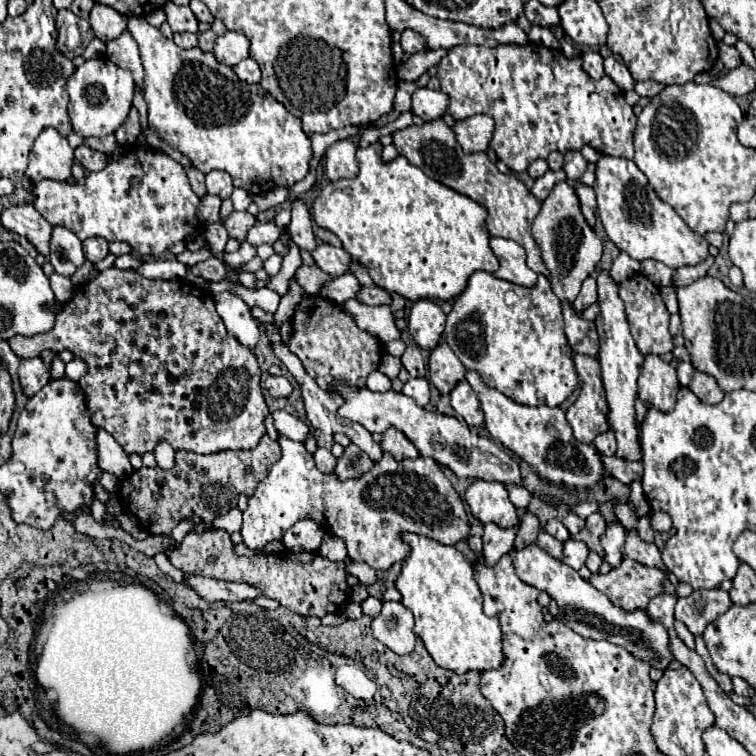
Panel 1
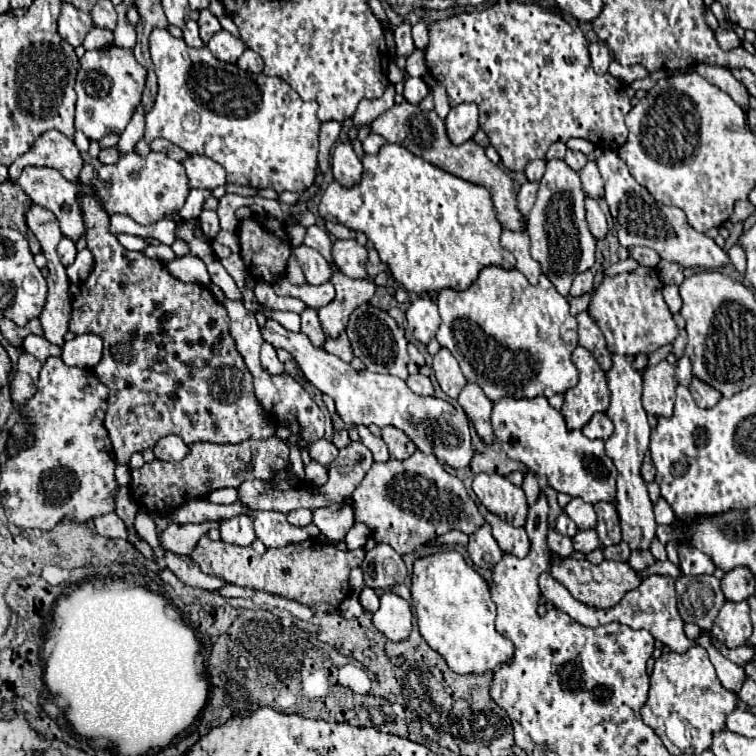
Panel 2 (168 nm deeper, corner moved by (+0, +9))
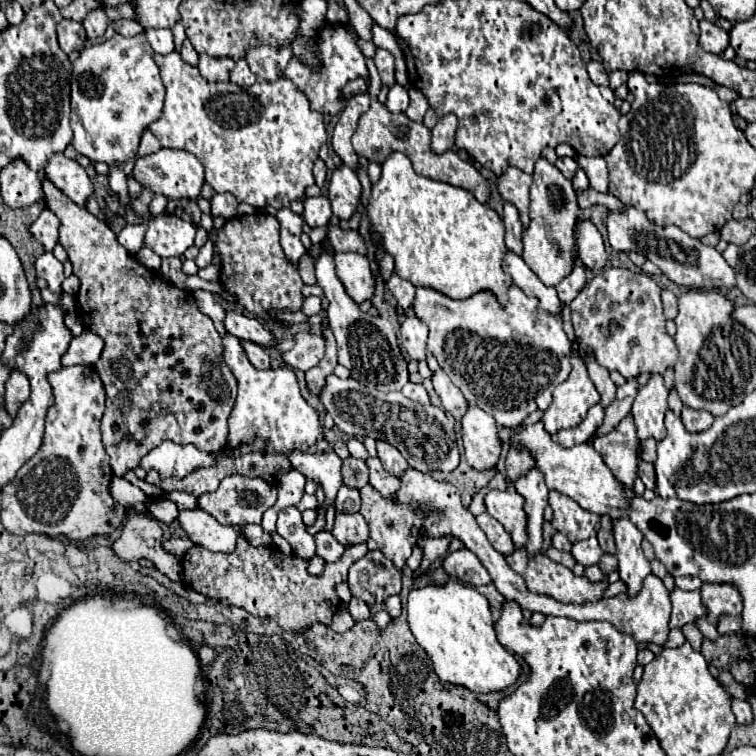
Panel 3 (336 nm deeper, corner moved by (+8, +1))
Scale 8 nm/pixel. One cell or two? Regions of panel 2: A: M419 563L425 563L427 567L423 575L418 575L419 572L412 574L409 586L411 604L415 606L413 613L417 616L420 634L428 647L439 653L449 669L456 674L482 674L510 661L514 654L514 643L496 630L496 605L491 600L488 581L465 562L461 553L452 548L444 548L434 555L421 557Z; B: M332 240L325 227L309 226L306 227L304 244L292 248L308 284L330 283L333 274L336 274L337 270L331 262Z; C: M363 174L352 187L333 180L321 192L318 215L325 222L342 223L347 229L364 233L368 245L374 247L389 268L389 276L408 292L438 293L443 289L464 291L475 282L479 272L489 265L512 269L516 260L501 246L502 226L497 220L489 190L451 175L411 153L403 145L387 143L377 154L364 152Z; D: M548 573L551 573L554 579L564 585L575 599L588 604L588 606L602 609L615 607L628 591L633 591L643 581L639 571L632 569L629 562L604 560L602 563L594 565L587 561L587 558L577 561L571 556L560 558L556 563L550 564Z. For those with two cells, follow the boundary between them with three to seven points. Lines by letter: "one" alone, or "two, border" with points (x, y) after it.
A: one
B: two, border (303, 244), (314, 248), (330, 261)
C: one
D: one

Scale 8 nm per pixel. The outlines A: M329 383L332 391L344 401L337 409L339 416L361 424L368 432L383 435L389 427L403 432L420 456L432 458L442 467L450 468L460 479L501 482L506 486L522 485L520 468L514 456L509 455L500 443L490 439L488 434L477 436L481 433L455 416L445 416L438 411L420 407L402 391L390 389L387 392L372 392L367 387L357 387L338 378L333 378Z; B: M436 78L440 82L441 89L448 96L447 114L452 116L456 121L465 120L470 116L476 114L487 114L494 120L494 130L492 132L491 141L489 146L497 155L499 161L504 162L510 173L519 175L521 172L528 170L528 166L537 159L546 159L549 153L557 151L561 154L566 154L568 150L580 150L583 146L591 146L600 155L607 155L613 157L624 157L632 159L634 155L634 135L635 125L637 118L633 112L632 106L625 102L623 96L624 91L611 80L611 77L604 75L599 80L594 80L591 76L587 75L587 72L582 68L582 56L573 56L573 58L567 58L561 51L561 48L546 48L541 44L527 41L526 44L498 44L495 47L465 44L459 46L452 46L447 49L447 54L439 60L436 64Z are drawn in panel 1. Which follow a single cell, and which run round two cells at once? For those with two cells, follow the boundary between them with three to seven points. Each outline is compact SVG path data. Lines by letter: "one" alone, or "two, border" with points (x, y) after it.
A: one
B: one

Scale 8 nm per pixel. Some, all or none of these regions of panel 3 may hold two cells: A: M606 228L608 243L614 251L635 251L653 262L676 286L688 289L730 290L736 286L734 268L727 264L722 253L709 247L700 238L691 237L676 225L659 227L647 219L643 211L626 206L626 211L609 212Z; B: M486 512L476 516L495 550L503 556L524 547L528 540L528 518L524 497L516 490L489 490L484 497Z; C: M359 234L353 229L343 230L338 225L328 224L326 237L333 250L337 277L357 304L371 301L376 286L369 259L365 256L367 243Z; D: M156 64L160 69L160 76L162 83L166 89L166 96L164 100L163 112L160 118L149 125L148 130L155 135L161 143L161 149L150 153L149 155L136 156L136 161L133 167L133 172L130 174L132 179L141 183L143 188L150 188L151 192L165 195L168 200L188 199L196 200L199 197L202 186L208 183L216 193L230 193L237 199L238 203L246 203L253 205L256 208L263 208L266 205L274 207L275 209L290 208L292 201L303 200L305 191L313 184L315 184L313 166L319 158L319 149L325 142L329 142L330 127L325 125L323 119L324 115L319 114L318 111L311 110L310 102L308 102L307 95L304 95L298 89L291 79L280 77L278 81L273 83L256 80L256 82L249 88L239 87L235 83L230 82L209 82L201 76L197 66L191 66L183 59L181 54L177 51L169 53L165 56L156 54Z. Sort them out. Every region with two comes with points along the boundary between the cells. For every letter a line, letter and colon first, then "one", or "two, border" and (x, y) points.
A: one
B: two, border (485, 512), (490, 514), (503, 527), (516, 547)
C: two, border (333, 252), (353, 251), (364, 255)
D: two, border (161, 146), (179, 148), (190, 152), (203, 167), (205, 182)

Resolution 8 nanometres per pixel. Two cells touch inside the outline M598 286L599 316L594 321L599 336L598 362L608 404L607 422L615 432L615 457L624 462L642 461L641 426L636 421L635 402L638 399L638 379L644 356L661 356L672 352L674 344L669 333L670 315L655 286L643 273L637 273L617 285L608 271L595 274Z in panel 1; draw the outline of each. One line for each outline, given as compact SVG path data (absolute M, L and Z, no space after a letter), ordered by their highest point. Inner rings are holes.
M597 271L595 274L598 286L599 316L594 321L599 336L598 362L608 404L607 422L615 432L615 457L624 462L642 461L643 450L640 442L641 426L636 421L635 402L638 399L638 379L641 374L644 356L636 347L631 336L629 323L625 315L623 300L619 298L619 286L611 280L608 271Z
M637 273L631 278L619 283L618 294L623 300L625 315L629 323L631 336L635 340L636 347L643 356L661 356L672 352L674 344L672 335L669 333L670 315L665 303L660 296L660 287L655 286L643 273Z

